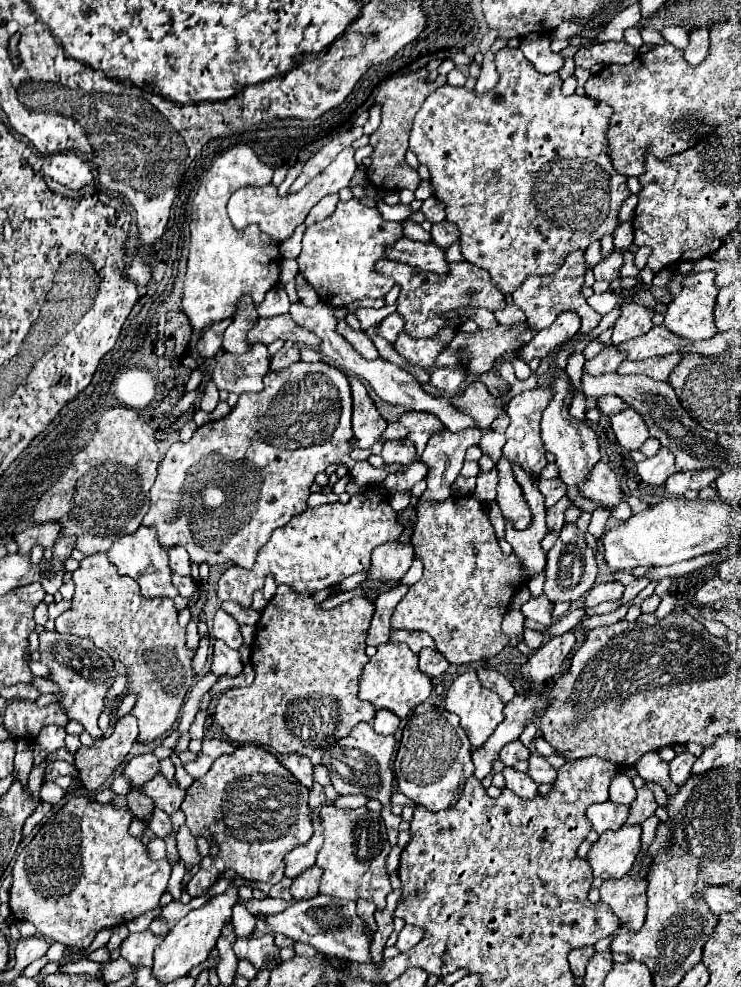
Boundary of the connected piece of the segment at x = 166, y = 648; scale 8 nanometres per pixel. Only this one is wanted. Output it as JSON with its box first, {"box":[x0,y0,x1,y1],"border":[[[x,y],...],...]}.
{"box":[55,553,195,741],"border":[[[107,553],[87,555],[79,569],[73,571],[75,595],[71,609],[55,619],[59,633],[73,633],[93,639],[99,649],[105,649],[113,661],[121,661],[127,671],[127,691],[137,695],[133,715],[139,723],[139,739],[153,741],[165,737],[173,729],[185,693],[195,683],[191,671],[193,651],[185,647],[185,629],[177,623],[173,599],[145,599],[139,593],[137,581],[119,575]]]}

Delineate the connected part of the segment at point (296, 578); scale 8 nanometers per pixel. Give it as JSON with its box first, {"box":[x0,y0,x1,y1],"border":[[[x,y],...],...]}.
{"box":[217,487,401,609],"border":[[[365,487],[363,493],[355,493],[347,505],[319,505],[295,515],[287,525],[273,531],[269,543],[259,551],[255,567],[243,569],[239,565],[229,567],[217,583],[217,595],[221,601],[235,601],[243,609],[251,607],[255,591],[263,589],[265,577],[275,577],[277,585],[289,585],[297,593],[313,595],[323,591],[345,577],[363,573],[371,565],[371,551],[377,545],[395,541],[401,535],[399,513],[393,511],[387,495],[379,487]]]}

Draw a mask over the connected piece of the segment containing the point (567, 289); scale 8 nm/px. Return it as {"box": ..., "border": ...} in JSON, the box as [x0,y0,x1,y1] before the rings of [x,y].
{"box":[511,251,601,333],"border":[[[573,251],[565,257],[563,265],[555,273],[525,279],[525,283],[521,283],[521,287],[511,295],[513,303],[527,315],[527,325],[535,331],[539,331],[539,327],[543,327],[543,321],[556,319],[559,314],[565,311],[574,311],[579,313],[579,317],[581,317],[581,331],[589,333],[599,323],[601,315],[595,313],[587,305],[587,301],[581,293],[583,275],[585,275],[585,251]]]}

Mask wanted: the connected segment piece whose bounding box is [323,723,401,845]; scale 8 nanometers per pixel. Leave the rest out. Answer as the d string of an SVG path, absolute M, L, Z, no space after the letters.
M357 723L347 737L343 737L337 743L333 743L331 747L327 747L325 755L323 755L323 765L329 769L331 785L335 787L335 791L339 795L363 793L363 795L369 795L371 799L381 801L381 805L385 807L381 811L381 817L387 823L387 833L389 833L391 845L397 843L397 833L399 833L399 823L401 823L401 815L393 815L391 812L391 788L394 775L391 768L393 747L395 747L393 735L385 737L385 735L375 733L369 723Z

